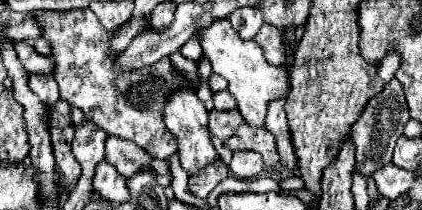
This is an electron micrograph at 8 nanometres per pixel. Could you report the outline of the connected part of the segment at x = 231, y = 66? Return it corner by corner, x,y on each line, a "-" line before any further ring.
227,18
215,20
209,28
197,30
201,48
203,48
203,58
211,62
213,74
219,74
227,80
227,90
233,94
237,100
237,108
251,126
265,126
265,114
267,114
267,104
275,98
281,98
289,92
289,78
287,72
281,66
271,66
267,64
263,50
259,48
257,42
241,40
239,34
231,28
231,22

